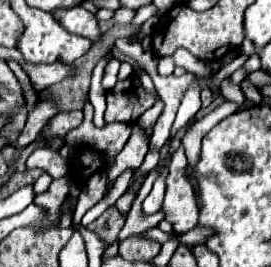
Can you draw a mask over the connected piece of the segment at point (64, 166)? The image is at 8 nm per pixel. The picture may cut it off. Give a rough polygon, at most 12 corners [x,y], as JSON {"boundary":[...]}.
{"boundary":[[36,149],[28,169],[42,169],[52,179],[68,173],[58,151]]}

